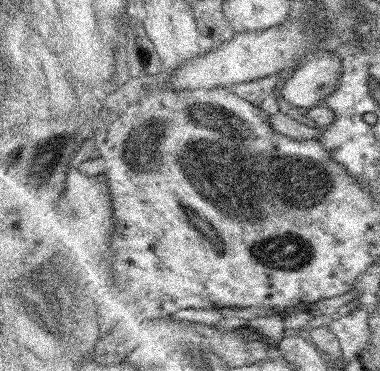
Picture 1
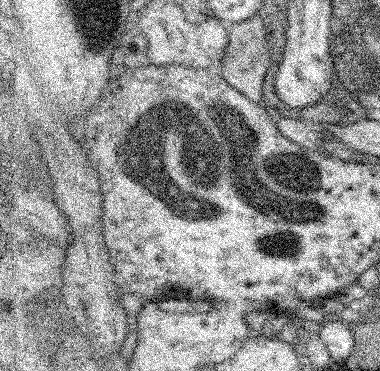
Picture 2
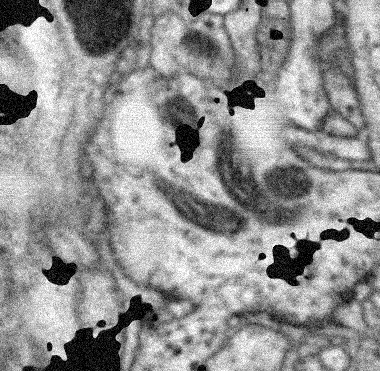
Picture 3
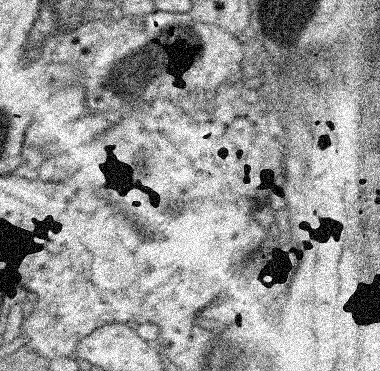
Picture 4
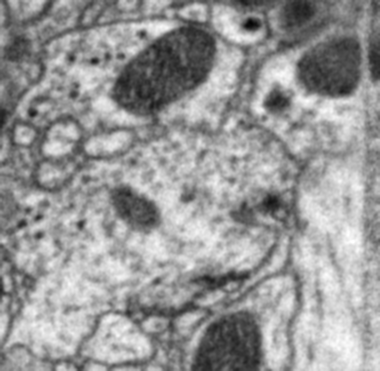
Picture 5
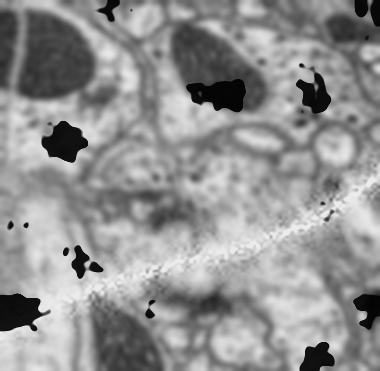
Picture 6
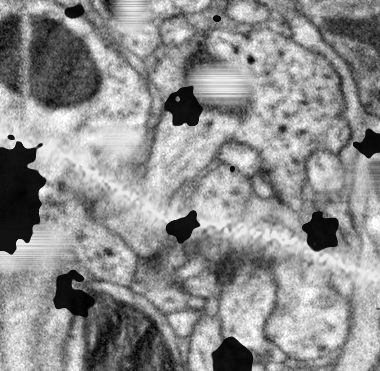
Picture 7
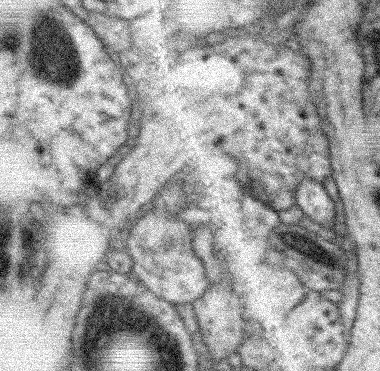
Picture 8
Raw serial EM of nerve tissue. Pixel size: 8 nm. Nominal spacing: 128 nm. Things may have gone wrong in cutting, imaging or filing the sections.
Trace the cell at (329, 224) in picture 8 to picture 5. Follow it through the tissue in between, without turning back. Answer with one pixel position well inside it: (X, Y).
(61, 140)

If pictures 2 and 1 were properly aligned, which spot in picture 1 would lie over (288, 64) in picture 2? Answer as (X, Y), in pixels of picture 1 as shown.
(295, 73)

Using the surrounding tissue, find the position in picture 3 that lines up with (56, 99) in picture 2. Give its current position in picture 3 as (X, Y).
(61, 94)

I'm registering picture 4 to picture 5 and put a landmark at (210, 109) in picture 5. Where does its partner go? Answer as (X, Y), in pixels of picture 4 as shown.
(203, 102)

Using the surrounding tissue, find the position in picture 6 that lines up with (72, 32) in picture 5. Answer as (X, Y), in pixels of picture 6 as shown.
(323, 38)

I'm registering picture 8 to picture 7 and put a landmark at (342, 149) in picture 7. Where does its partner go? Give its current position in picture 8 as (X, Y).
(328, 162)

